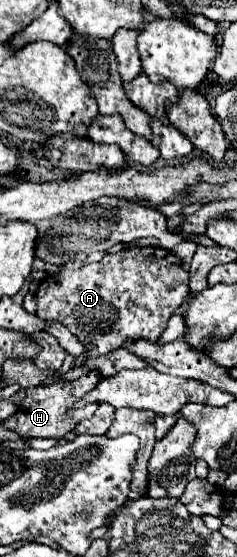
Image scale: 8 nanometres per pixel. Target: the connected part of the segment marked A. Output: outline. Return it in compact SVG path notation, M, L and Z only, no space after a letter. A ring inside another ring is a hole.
M126 248L116 254L106 254L100 262L86 264L78 270L60 270L54 276L48 276L40 282L36 292L38 316L48 320L58 320L64 324L82 344L84 354L76 356L74 366L82 366L88 358L108 354L122 348L128 340L152 340L164 332L168 318L178 310L184 298L190 294L188 272L182 268L180 258L174 252L164 248Z

